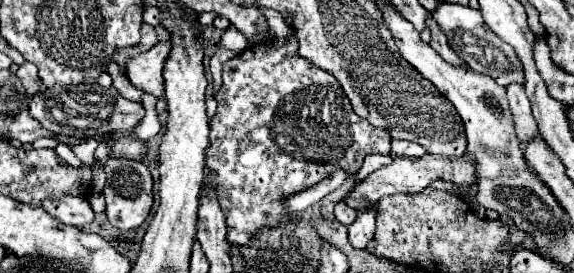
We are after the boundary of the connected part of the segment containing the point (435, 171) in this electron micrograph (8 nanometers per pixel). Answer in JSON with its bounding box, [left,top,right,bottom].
[346,155,476,209]

